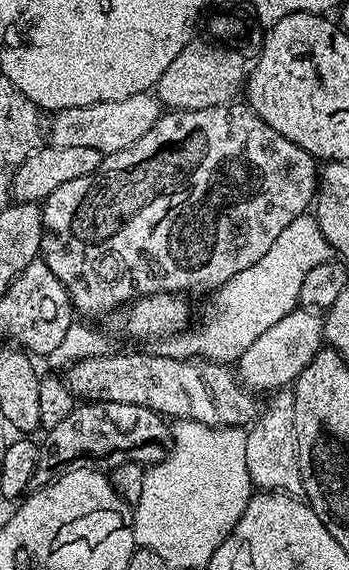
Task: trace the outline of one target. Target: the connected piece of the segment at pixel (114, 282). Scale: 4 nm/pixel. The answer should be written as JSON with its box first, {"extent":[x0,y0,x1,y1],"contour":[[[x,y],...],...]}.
{"extent":[40,105,319,320],"contour":[[[226,105],[223,107],[212,107],[211,109],[191,109],[190,111],[174,111],[166,110],[162,114],[159,121],[155,121],[155,125],[151,125],[151,129],[147,129],[147,133],[143,133],[143,137],[139,137],[139,141],[135,141],[135,145],[131,145],[127,149],[117,151],[114,155],[104,156],[99,165],[99,169],[95,169],[95,173],[91,173],[87,177],[75,177],[75,181],[67,181],[67,185],[59,185],[59,189],[55,189],[55,193],[51,193],[51,197],[47,197],[45,202],[40,204],[41,208],[41,254],[43,266],[46,271],[55,273],[55,277],[59,277],[59,281],[67,289],[69,300],[73,302],[73,310],[78,316],[84,317],[86,320],[101,319],[104,315],[120,312],[122,308],[133,302],[134,299],[141,299],[145,295],[181,295],[185,291],[209,291],[216,292],[227,281],[231,281],[231,277],[235,277],[235,273],[243,273],[243,269],[247,269],[251,265],[255,265],[255,261],[259,261],[259,257],[263,257],[263,253],[267,253],[267,249],[271,249],[271,245],[275,245],[275,237],[279,237],[279,233],[283,233],[283,229],[287,229],[287,225],[291,225],[291,221],[295,221],[299,216],[306,214],[314,206],[315,196],[317,193],[317,185],[319,182],[319,163],[314,159],[311,153],[307,153],[307,149],[303,149],[299,145],[295,145],[291,141],[287,141],[287,137],[283,137],[279,133],[275,133],[275,129],[271,129],[271,125],[267,125],[255,114],[250,111],[248,106]]]}

